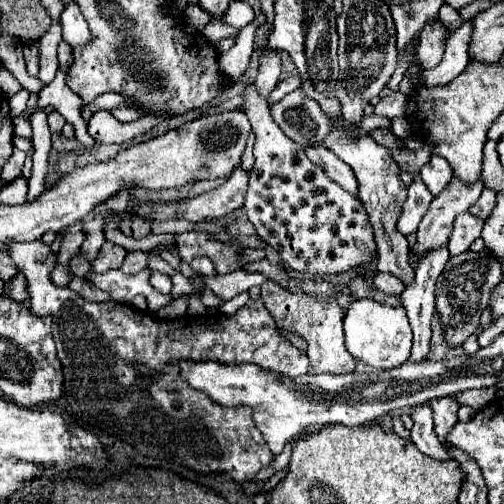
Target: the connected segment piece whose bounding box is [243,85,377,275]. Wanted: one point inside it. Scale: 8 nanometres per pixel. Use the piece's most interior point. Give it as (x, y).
(317, 227)

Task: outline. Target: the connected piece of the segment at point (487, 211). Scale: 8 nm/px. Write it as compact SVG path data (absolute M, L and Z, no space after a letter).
M485 187L483 193L481 193L481 197L477 199L477 203L469 207L469 213L471 213L471 215L477 215L477 217L481 217L481 219L487 219L487 215L491 215L491 211L493 211L495 197L497 197L497 193L495 193L493 189L487 189L487 187Z

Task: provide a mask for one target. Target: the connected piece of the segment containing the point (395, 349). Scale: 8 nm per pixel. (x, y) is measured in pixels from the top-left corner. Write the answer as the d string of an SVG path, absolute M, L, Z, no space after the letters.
M373 299L353 301L345 315L345 347L357 359L377 369L403 365L411 355L411 327L403 307L391 307Z

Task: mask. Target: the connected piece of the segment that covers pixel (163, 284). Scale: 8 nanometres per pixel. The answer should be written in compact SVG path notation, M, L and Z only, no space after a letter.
M153 271L153 275L151 275L151 285L153 285L159 293L167 295L167 293L171 291L171 277L169 277L169 275L165 275L165 273Z

